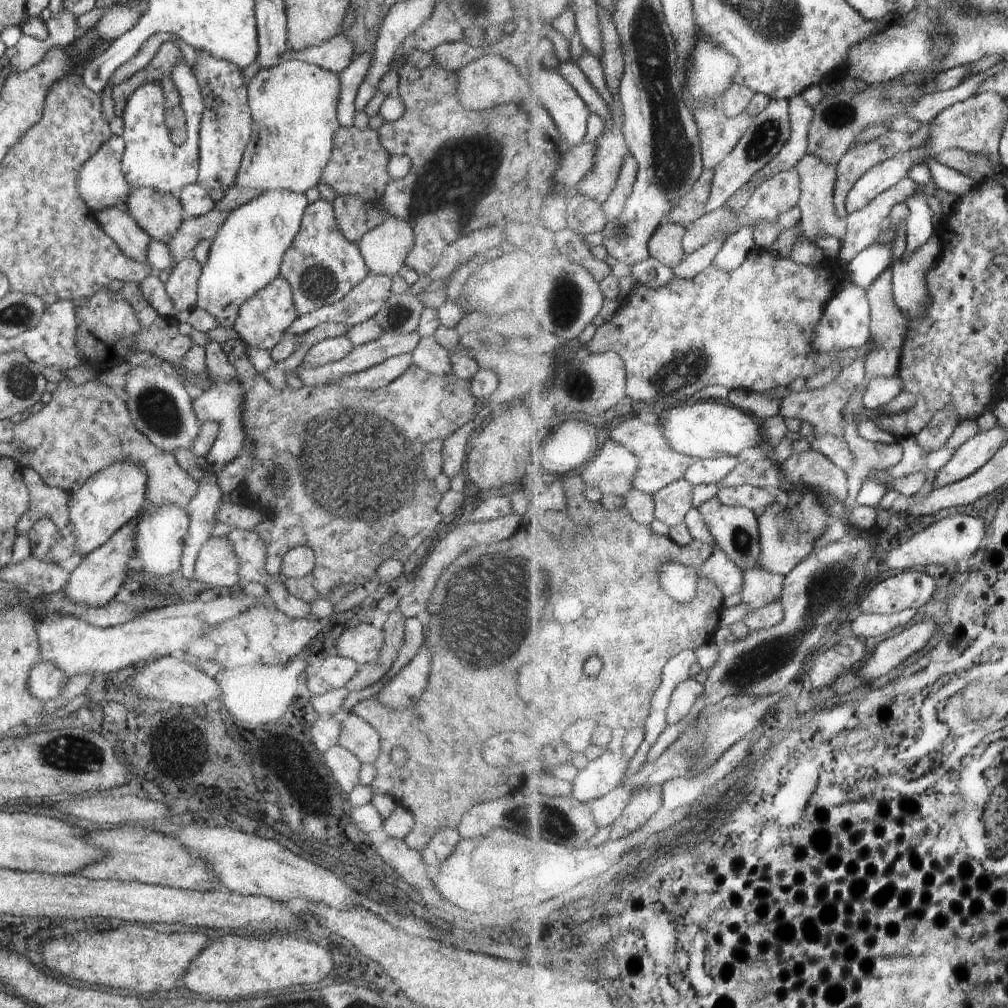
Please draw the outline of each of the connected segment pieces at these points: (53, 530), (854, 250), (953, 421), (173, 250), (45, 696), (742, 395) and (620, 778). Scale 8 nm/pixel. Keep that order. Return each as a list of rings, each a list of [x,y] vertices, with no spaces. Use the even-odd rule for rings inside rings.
[[[50,518],[38,520],[32,526],[32,530],[27,534],[27,537],[29,538],[34,558],[38,558],[42,562],[48,562],[48,564],[54,563],[50,550],[52,550],[54,544],[58,544],[62,540],[62,536]]]
[[[905,178],[898,185],[880,194],[864,210],[848,216],[849,228],[846,238],[841,241],[840,258],[851,263],[880,239],[883,234],[884,220],[890,218],[898,203],[907,203],[920,192],[920,184]]]
[[[954,406],[940,410],[932,422],[916,435],[920,446],[926,450],[926,454],[943,449],[946,442],[949,442],[950,438],[954,436],[960,422],[962,422],[962,416],[958,414],[958,410]]]
[[[212,209],[208,214],[198,216],[198,218],[186,217],[180,230],[172,236],[172,240],[167,244],[174,263],[185,258],[192,258],[198,242],[213,239],[228,216],[230,216],[230,212]]]
[[[41,660],[36,666],[32,666],[28,674],[28,690],[34,698],[40,700],[61,700],[62,690],[66,686],[68,678],[56,664]]]
[[[747,388],[731,390],[727,398],[731,404],[748,413],[756,414],[758,418],[772,418],[782,412],[780,396],[772,396],[763,392],[748,392]]]
[[[616,732],[614,742],[608,746],[608,752],[602,758],[590,762],[588,768],[582,769],[573,782],[572,797],[589,803],[608,796],[618,786],[622,786],[632,760],[626,756],[624,740]]]

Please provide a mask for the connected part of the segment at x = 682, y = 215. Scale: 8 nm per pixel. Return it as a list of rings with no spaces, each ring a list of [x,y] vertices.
[[[706,167],[699,184],[682,201],[679,201],[679,205],[672,210],[669,220],[690,228],[694,222],[698,222],[702,216],[708,213],[708,202],[712,196],[714,176],[716,176],[715,169]]]

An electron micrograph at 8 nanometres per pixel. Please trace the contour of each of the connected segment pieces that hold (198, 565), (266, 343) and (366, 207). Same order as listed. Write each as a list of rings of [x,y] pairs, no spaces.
[[[210,536],[200,547],[195,562],[195,580],[212,586],[242,585],[240,560],[226,537]]]
[[[278,275],[272,282],[268,283],[268,286],[264,286],[252,298],[248,298],[248,302],[244,302],[244,306],[240,308],[240,314],[234,323],[234,329],[241,341],[248,346],[270,352],[276,344],[282,341],[284,332],[292,326],[293,322],[296,322],[298,317],[292,300],[292,288],[284,276]]]
[[[337,196],[333,216],[342,236],[352,244],[358,244],[367,232],[384,224],[387,219],[371,203],[356,196]]]

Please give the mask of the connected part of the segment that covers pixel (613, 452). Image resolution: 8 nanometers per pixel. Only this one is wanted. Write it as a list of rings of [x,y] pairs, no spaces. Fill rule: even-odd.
[[[610,438],[596,460],[580,475],[590,488],[603,491],[605,495],[628,496],[635,489],[634,478],[640,474],[642,458],[636,456],[626,444]]]

